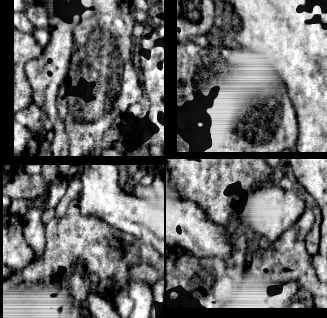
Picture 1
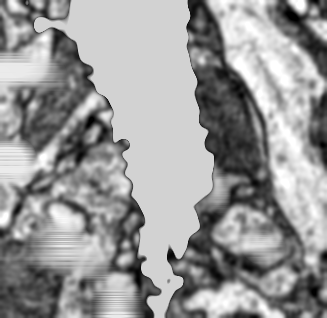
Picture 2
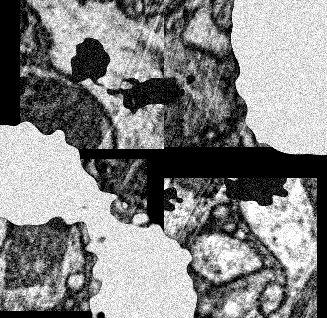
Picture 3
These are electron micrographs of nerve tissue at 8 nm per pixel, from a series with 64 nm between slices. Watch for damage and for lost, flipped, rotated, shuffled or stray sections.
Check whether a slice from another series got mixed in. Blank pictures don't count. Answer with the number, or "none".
none

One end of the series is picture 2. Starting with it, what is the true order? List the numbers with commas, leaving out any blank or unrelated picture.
2, 3, 1

